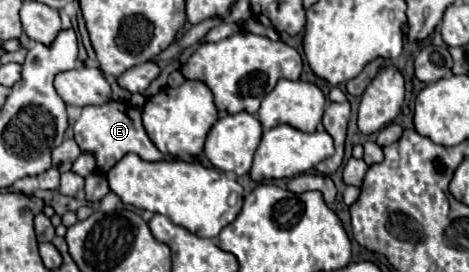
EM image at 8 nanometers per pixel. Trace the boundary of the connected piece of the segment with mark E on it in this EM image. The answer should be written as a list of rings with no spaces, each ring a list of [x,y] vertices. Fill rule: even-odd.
[[[107,102],[103,106],[87,106],[83,108],[79,120],[73,126],[75,130],[75,142],[79,144],[81,152],[95,156],[95,172],[107,174],[125,154],[135,152],[147,162],[159,162],[159,160],[177,160],[175,156],[161,154],[155,144],[149,140],[143,122],[141,122],[141,110],[131,108],[127,110],[125,102]]]

